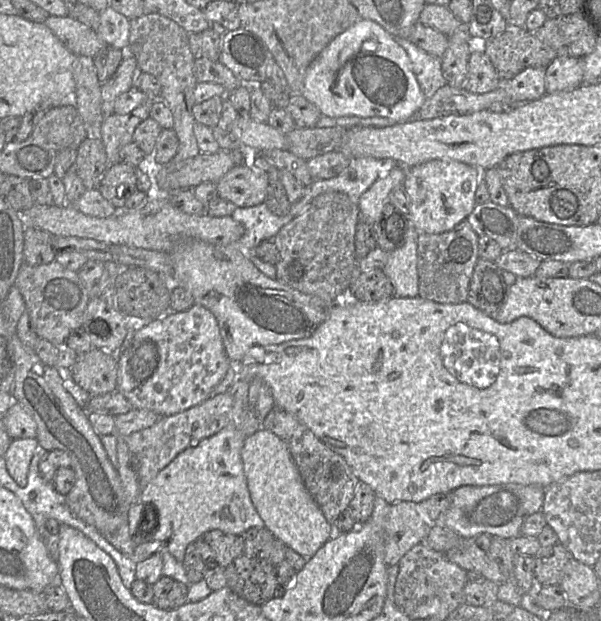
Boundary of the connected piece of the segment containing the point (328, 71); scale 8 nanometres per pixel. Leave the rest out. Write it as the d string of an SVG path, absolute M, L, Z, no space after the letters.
M363 18L337 35L315 57L306 71L301 95L327 117L384 117L394 123L412 119L426 100L404 49L380 25Z

